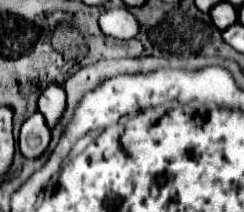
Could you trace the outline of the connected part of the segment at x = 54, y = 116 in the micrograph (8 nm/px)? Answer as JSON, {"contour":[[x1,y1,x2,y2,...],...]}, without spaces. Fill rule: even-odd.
{"contour":[[50,84,38,98,38,110,44,114,46,124,50,128,60,120,64,106,66,106,66,94,60,84]]}

